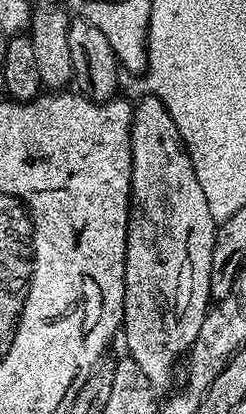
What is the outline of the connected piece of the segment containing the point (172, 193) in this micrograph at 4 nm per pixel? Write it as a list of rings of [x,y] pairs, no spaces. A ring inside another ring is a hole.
[[[144,95],[140,102],[135,102],[130,149],[132,199],[124,264],[122,341],[124,337],[128,344],[127,356],[138,363],[138,367],[142,367],[142,373],[146,375],[146,379],[150,379],[152,388],[163,391],[172,385],[172,371],[198,339],[202,319],[210,308],[210,271],[218,222],[210,215],[210,203],[206,203],[206,194],[194,175],[192,160],[188,150],[184,148],[184,140],[178,135],[178,127],[174,127],[170,111],[154,96]]]

